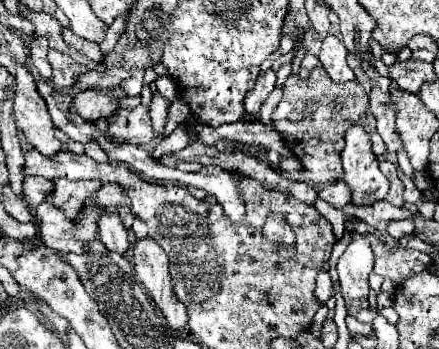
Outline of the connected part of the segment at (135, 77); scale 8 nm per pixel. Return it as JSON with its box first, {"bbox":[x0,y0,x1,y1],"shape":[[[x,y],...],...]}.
{"bbox":[120,69,144,95],"shape":[[[136,69],[128,79],[124,79],[124,81],[120,83],[120,87],[124,89],[126,95],[138,95],[138,93],[142,91],[142,85],[144,85],[142,75],[144,75],[144,71],[142,71],[142,69]]]}

